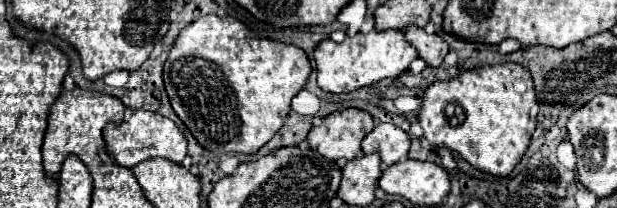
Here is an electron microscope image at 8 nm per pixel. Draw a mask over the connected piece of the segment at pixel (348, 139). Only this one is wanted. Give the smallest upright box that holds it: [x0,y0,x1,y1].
[307,108,375,162]

